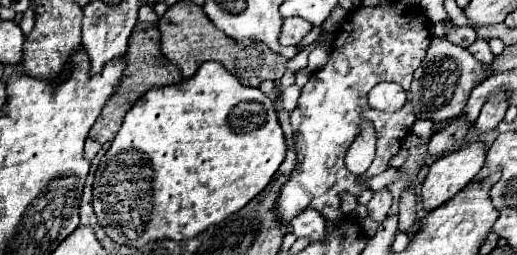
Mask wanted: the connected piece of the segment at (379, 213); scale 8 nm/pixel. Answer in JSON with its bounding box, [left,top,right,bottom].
[368,188,392,222]

